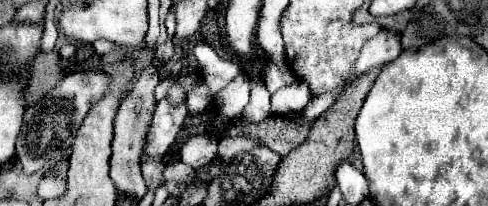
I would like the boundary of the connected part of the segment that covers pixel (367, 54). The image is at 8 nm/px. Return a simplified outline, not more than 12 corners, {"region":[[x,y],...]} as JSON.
{"region":[[388,29],[366,41],[349,85],[371,67],[391,63],[401,53],[399,33]]}

